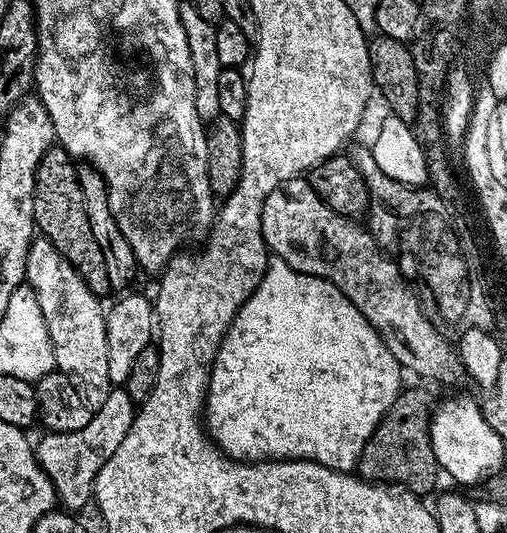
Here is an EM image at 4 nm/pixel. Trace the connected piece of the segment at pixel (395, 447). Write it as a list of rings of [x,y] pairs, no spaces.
[[[426,388],[401,390],[394,405],[390,405],[390,409],[374,429],[370,441],[366,441],[362,449],[358,464],[359,478],[377,485],[397,483],[397,488],[411,491],[417,497],[428,497],[436,487],[436,475],[438,476],[432,444],[433,410],[432,395]]]

